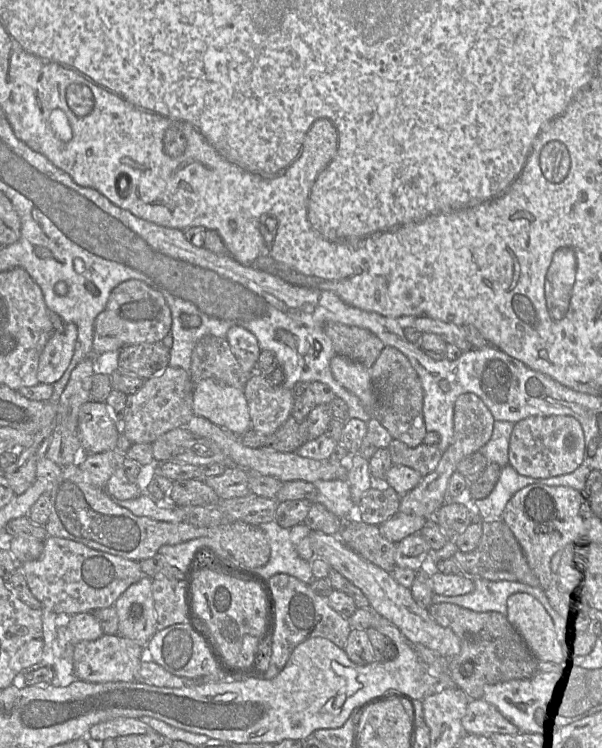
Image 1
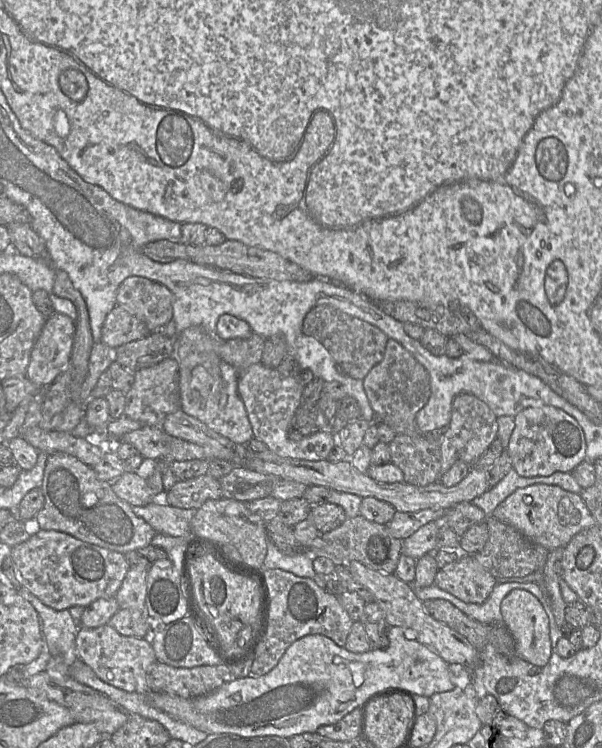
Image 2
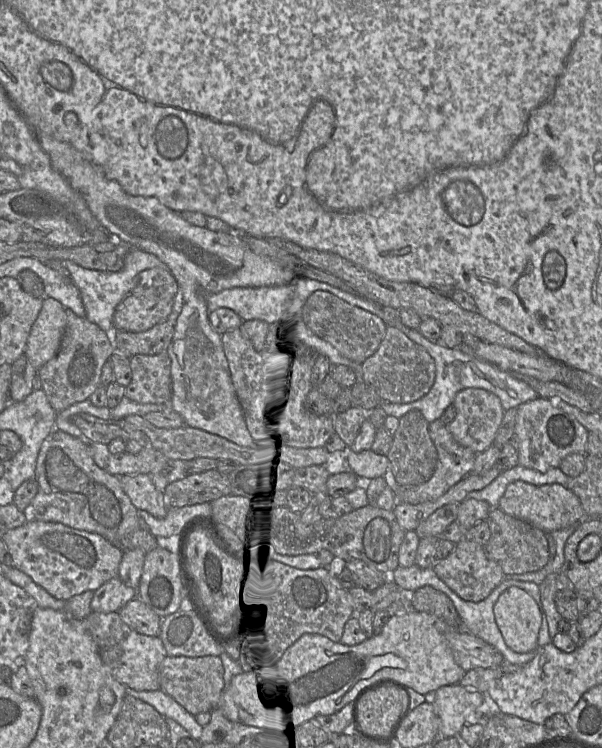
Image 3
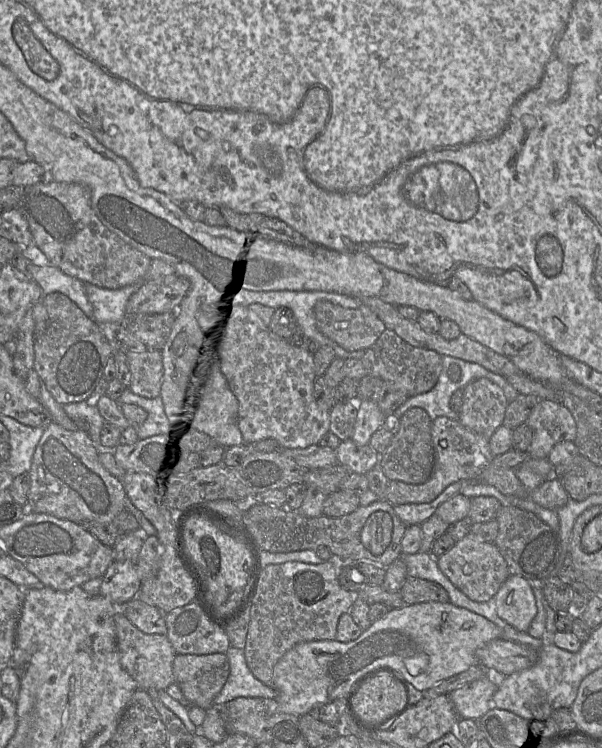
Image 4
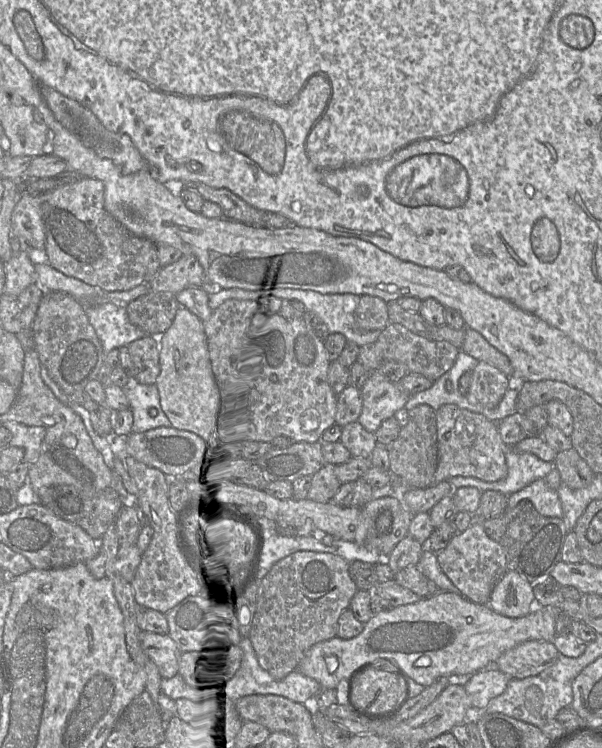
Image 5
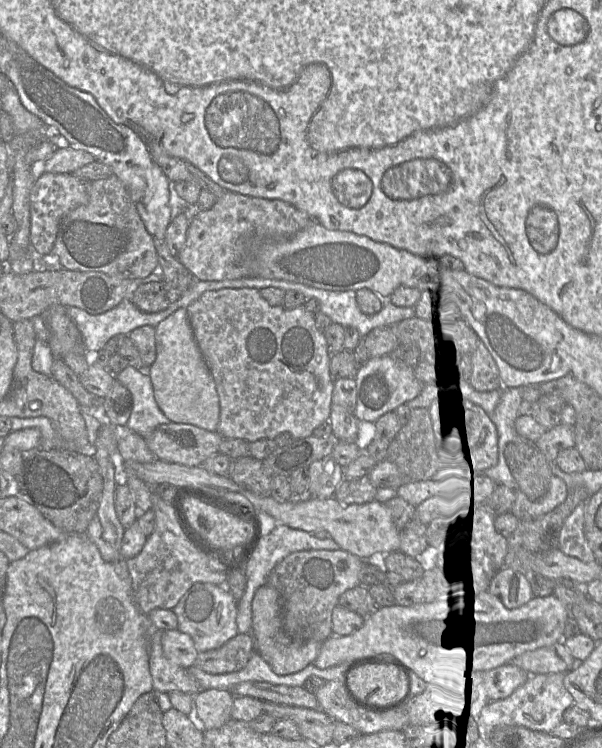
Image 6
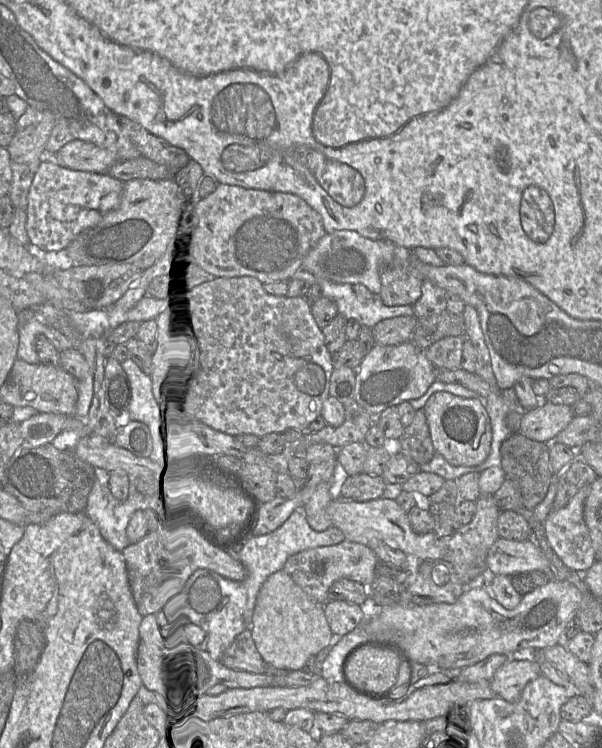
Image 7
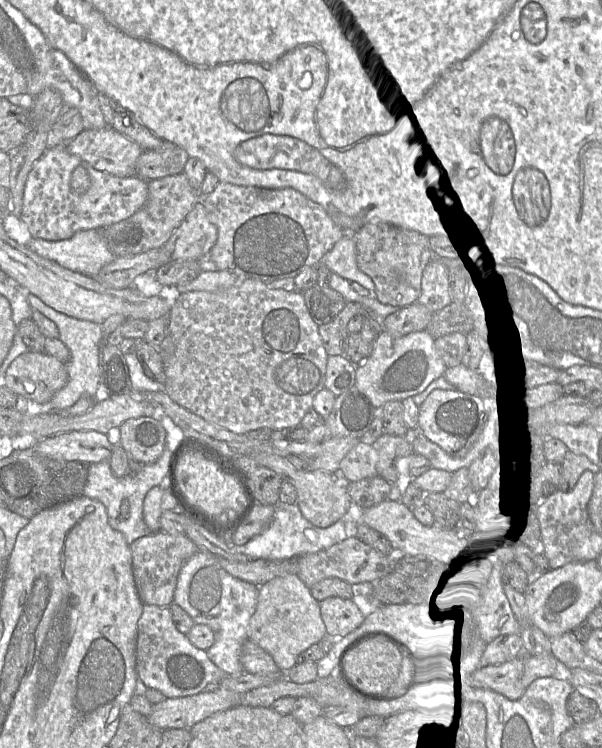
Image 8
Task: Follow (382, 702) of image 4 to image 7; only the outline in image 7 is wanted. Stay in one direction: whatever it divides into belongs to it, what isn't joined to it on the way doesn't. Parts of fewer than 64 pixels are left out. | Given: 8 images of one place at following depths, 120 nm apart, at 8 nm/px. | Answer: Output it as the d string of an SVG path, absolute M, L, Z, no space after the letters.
M363 647L359 649L350 658L346 667L346 674L350 681L352 681L355 685L357 685L358 687L362 689L365 689L371 692L385 693L385 692L389 692L396 686L403 687L403 682L402 682L402 685L396 685L400 665L401 665L401 661L398 655L392 650L378 649L378 648L373 648L373 647Z

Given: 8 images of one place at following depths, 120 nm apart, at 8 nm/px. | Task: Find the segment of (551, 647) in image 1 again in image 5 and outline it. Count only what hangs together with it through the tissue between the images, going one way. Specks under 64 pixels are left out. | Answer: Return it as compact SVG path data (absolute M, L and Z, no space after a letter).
M508 570L494 586L488 605L502 616L521 618L528 615L537 602L533 586L517 572Z

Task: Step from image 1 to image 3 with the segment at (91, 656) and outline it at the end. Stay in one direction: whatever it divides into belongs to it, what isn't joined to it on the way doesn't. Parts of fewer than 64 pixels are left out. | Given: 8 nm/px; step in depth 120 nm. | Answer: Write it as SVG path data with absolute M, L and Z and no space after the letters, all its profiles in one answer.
M91 612L82 623L95 641L102 662L117 681L136 691L160 689L159 666L167 654L158 636L136 632L121 620L118 612Z

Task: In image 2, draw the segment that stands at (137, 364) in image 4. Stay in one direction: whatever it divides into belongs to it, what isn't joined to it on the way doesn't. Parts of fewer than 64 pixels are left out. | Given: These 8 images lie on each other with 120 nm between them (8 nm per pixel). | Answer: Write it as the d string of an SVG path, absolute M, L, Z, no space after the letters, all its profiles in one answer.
M170 357L154 366L140 369L133 375L133 385L125 394L123 414L134 421L141 422L143 426L162 429L166 416L181 410L178 363Z

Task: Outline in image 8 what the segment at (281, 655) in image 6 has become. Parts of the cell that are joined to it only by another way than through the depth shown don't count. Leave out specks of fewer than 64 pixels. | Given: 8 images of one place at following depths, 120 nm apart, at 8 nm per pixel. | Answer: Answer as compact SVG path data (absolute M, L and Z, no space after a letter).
M296 574L276 577L261 585L256 610L250 619L249 639L271 655L281 672L297 664L297 657L327 635L319 602Z

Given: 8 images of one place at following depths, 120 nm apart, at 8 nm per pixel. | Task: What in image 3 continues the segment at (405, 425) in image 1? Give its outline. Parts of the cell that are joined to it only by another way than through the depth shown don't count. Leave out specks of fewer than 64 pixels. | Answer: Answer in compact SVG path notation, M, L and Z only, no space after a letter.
M387 327L379 348L361 366L362 381L375 388L382 402L393 404L407 404L421 399L429 393L436 376L434 359L426 349L393 327Z

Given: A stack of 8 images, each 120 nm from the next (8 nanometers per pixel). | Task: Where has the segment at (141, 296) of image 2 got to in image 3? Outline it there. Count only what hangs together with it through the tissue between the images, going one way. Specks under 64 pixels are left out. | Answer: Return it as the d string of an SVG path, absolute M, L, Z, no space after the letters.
M167 267L152 268L140 272L133 278L131 292L135 296L153 295L173 298L178 292L177 282Z

